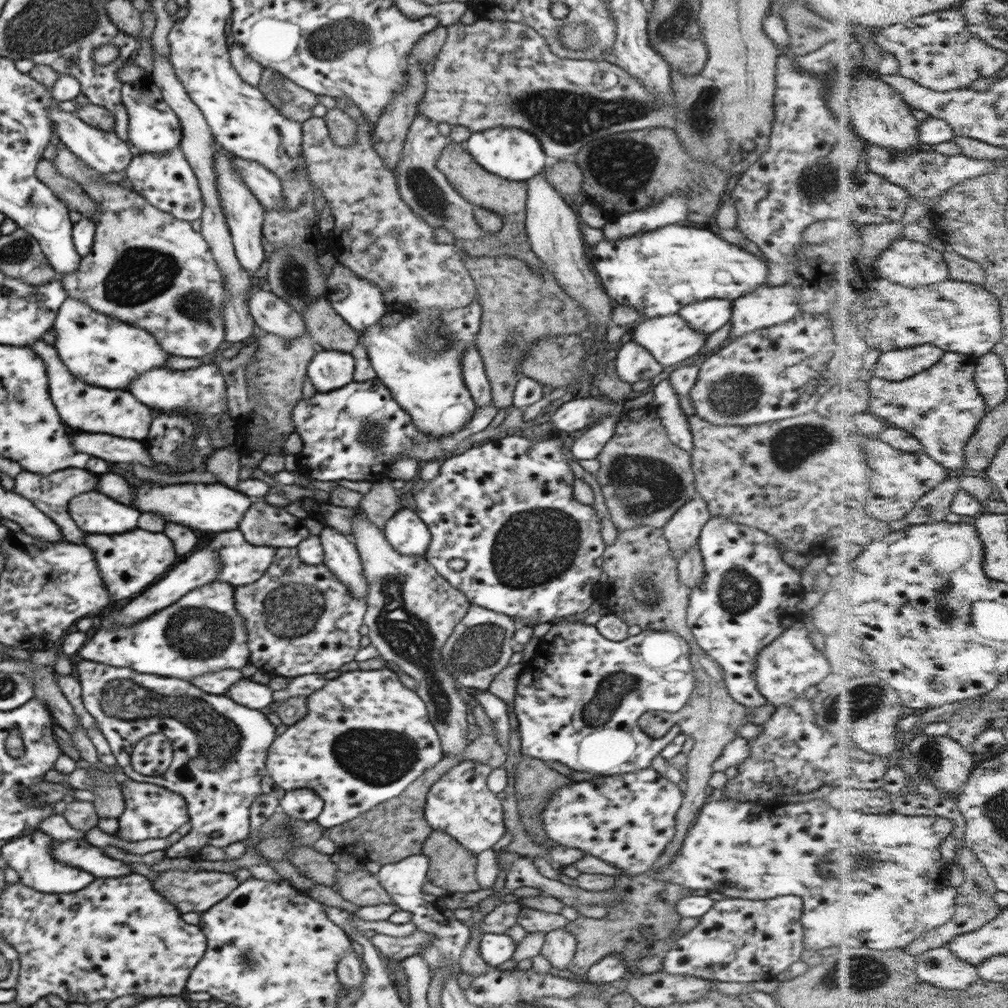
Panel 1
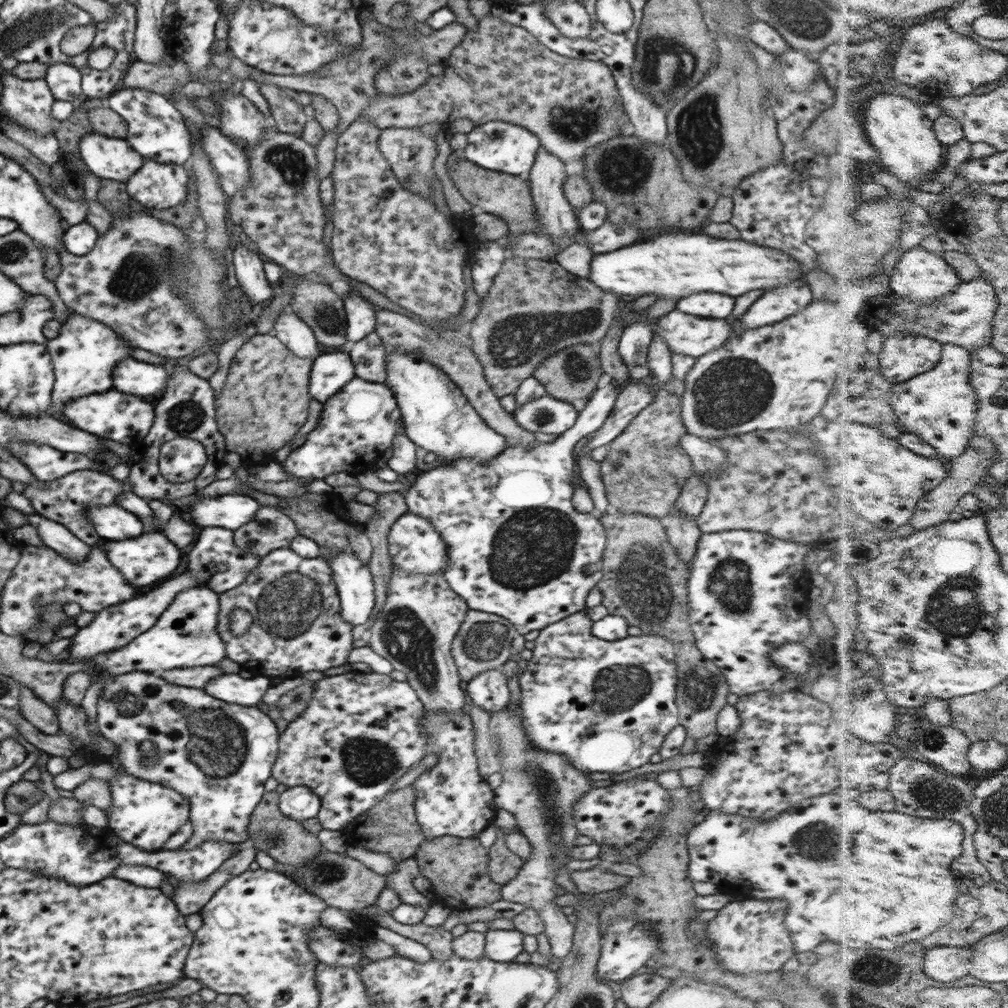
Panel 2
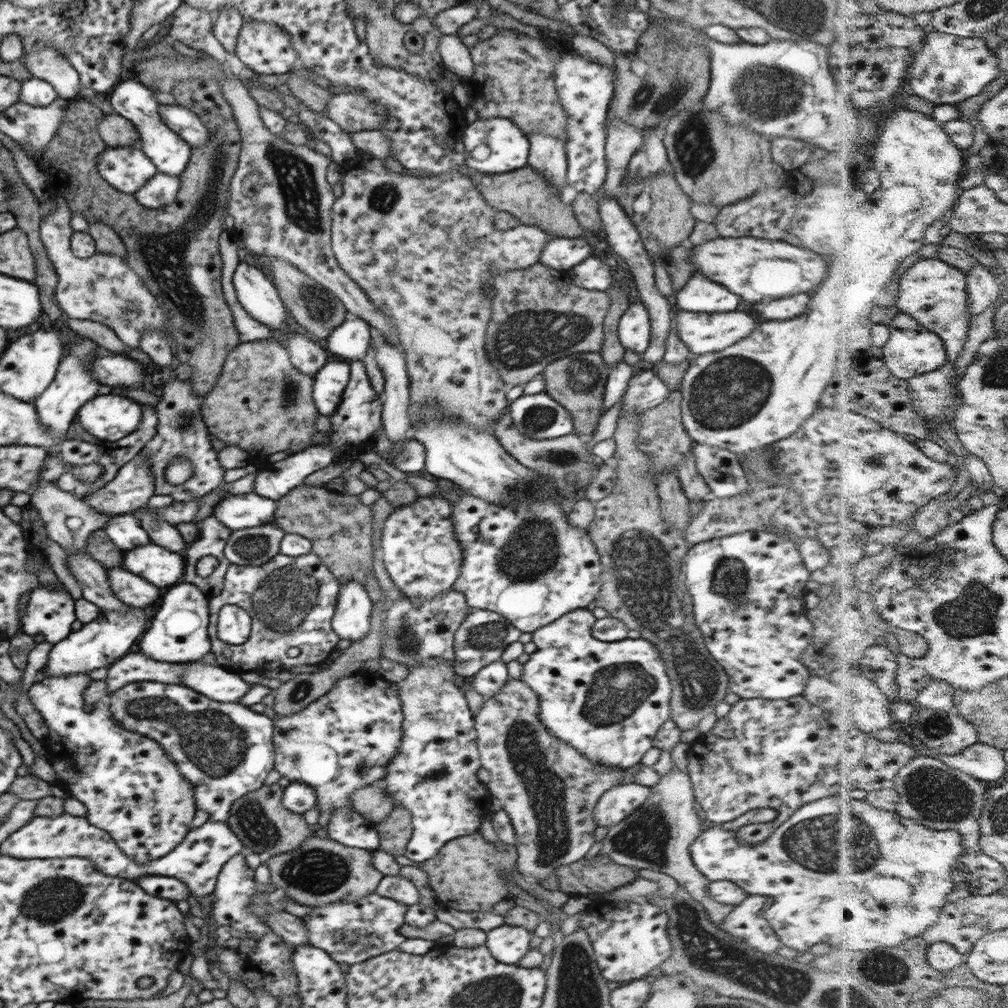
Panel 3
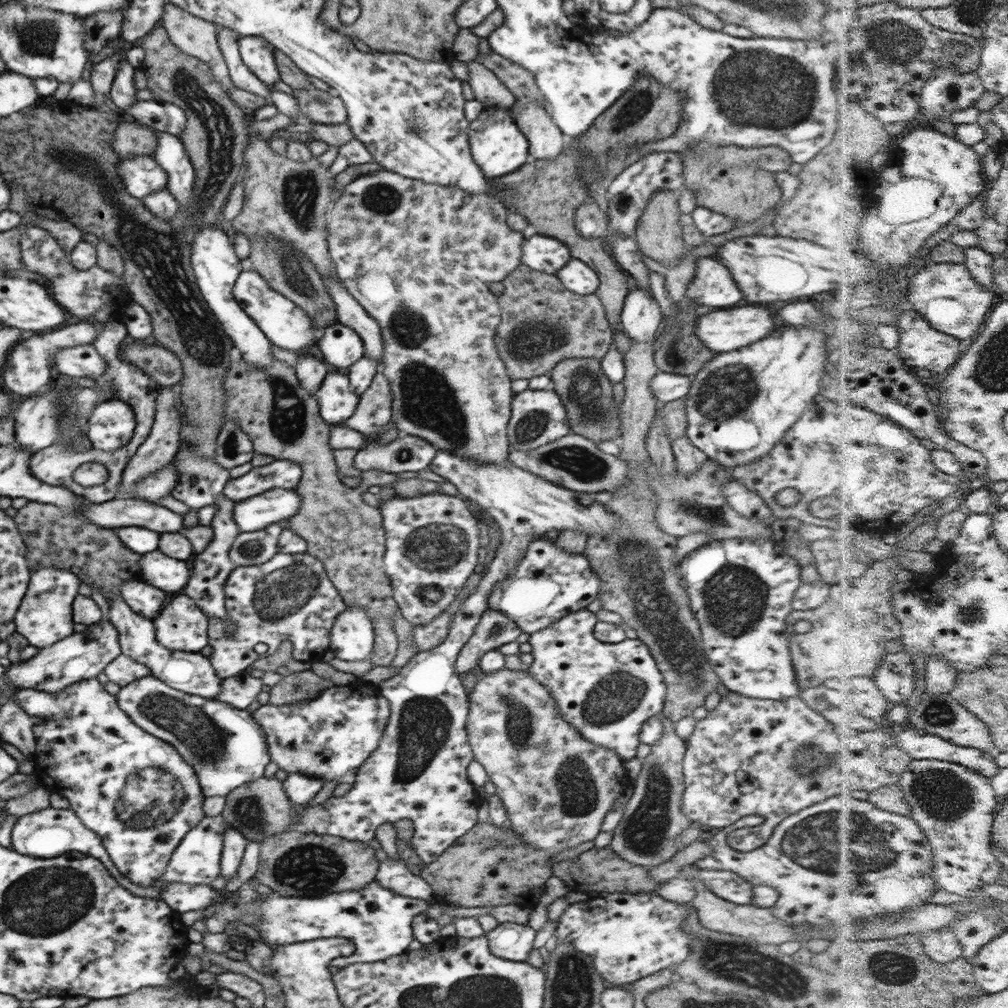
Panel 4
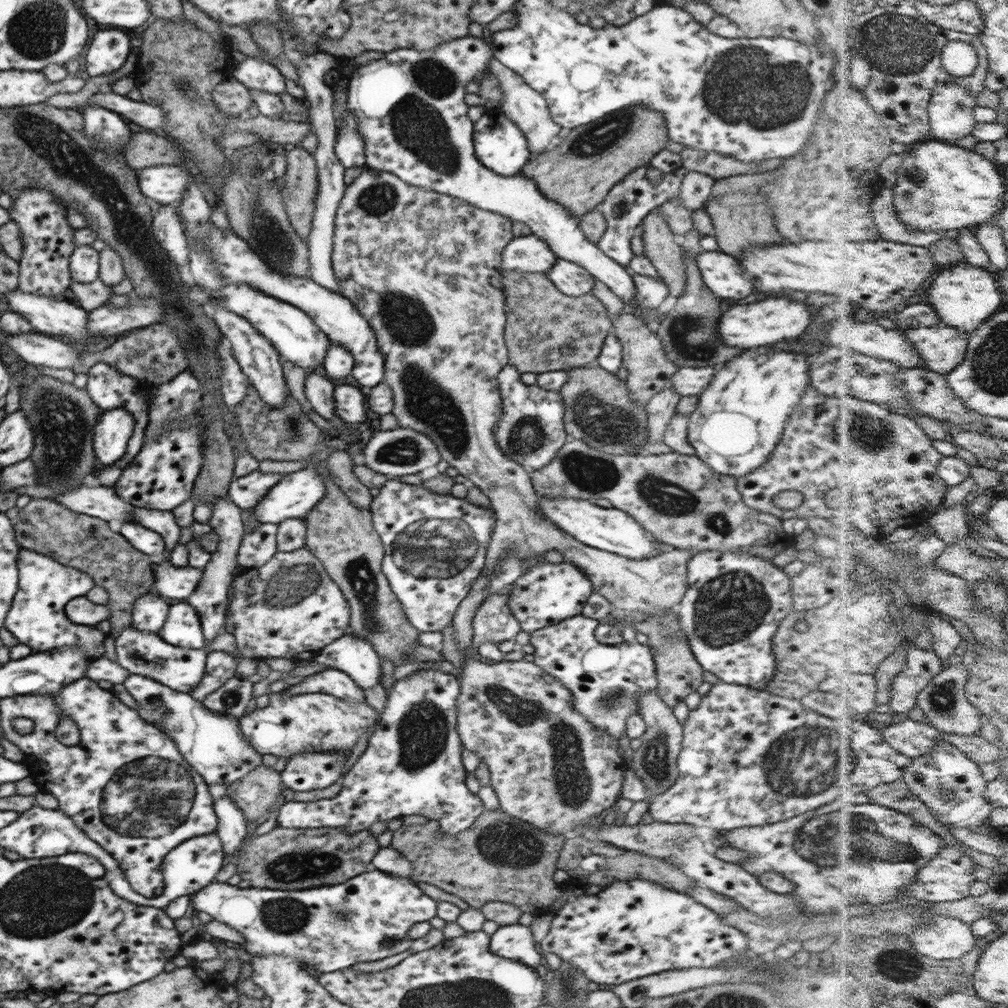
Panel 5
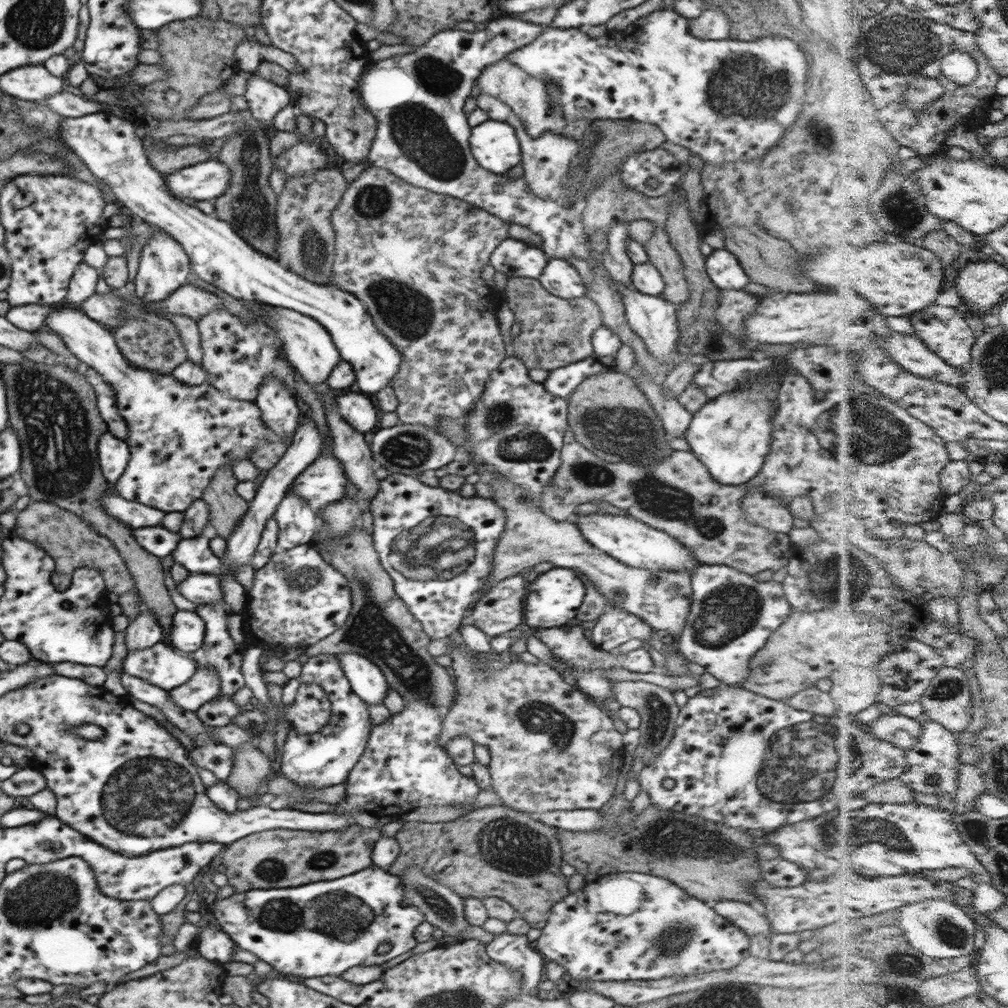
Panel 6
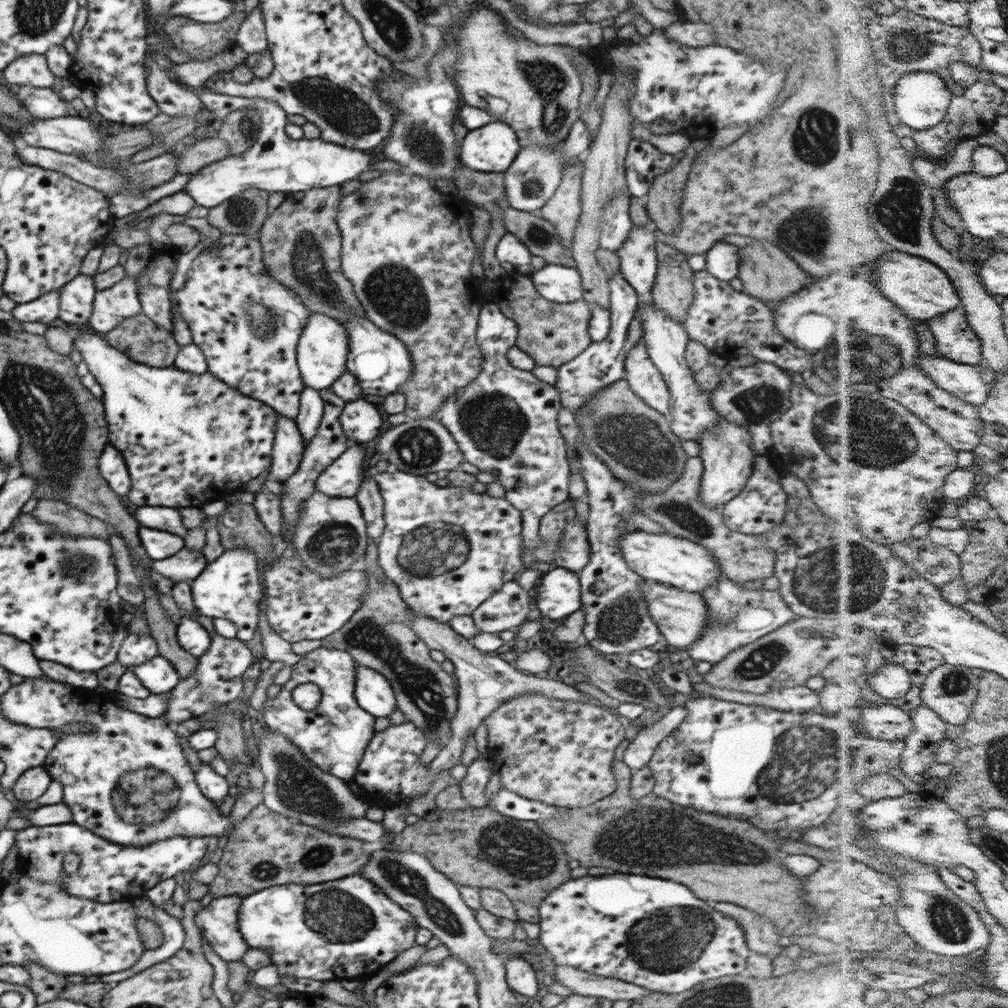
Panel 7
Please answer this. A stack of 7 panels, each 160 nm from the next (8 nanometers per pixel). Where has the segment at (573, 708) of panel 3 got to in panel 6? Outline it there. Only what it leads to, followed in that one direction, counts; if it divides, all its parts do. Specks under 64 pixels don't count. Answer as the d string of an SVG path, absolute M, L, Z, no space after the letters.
M583 624L575 626L560 626L542 629L536 631L533 635L543 642L552 652L553 658L560 659L564 664L568 664L574 669L573 677L576 680L576 685L580 690L586 692L586 696L592 697L592 701L599 706L604 707L605 700L614 696L611 680L606 679L599 674L600 670L608 670L610 668L624 668L630 672L653 672L653 659L645 648L632 650L624 656L617 656L617 652L604 651L596 648L590 641L587 635L588 626Z

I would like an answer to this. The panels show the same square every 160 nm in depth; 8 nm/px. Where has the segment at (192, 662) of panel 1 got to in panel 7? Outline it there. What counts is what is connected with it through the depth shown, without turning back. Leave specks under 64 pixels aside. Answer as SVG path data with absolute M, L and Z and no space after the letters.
M182 616L177 625L176 637L178 645L196 658L206 655L210 649L211 638L208 631L197 619Z

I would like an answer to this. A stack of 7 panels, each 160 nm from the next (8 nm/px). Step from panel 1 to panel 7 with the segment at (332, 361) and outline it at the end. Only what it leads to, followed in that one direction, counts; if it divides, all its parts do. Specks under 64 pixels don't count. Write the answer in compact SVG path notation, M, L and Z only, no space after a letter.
M362 399L347 402L339 419L344 434L355 444L374 440L383 424L376 406Z

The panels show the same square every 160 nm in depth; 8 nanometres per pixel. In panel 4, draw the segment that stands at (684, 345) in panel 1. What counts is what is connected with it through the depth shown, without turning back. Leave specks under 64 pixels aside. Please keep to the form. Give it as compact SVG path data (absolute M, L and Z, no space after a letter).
M742 306L732 310L716 309L702 311L695 323L695 335L705 344L707 349L715 353L738 350L752 342L766 338L776 328L776 316L760 306Z

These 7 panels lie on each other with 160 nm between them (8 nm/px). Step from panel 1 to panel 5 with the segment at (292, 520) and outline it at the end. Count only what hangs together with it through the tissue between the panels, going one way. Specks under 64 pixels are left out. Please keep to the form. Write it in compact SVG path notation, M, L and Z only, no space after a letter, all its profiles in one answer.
M262 523L256 531L243 537L237 553L237 562L245 570L260 568L276 555L277 524Z

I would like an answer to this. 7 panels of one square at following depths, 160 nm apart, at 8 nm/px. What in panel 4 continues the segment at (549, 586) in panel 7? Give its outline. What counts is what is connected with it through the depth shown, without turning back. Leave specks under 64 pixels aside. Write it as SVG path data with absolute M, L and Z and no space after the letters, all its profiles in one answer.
M536 537L528 543L528 551L521 558L516 571L494 585L488 604L513 620L522 632L532 634L541 631L553 622L570 613L586 609L586 606L599 598L602 582L591 568L584 553L568 553L560 549L556 542Z

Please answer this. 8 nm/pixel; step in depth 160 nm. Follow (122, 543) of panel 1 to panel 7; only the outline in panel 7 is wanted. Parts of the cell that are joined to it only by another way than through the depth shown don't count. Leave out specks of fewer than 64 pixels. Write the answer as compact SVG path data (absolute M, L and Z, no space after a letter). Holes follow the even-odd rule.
M304 387L299 398L299 413L295 421L299 431L305 438L305 448L312 440L322 420L324 401L319 391ZM246 549L225 551L191 582L192 598L199 613L230 620L237 626L237 639L245 642L257 638L260 600L264 596L257 561L254 553Z

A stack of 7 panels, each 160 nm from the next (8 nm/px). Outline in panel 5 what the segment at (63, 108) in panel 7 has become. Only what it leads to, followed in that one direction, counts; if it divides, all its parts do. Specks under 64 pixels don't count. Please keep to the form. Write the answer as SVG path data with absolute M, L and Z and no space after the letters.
M107 90L90 96L87 105L110 109L112 112L148 129L163 127L165 123L165 112L162 109L144 102L135 102Z

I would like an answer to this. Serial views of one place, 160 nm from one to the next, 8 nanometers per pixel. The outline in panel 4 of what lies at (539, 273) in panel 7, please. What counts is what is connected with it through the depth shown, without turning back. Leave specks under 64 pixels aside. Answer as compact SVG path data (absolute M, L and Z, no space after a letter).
M574 258L570 259L555 275L570 292L578 295L594 294L599 285L599 276L594 269Z

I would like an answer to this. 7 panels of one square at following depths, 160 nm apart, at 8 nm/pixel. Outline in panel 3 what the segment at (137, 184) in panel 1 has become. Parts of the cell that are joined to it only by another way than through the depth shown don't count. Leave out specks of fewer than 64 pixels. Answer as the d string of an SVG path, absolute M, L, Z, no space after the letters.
M156 172L149 182L132 195L142 206L159 209L175 201L180 185L180 178Z

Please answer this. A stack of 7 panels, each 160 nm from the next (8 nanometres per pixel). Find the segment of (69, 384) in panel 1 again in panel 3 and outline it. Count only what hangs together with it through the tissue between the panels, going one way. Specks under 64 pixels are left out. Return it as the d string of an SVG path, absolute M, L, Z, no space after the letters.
M96 395L77 412L82 428L103 442L115 443L134 432L143 415L143 405L122 395Z

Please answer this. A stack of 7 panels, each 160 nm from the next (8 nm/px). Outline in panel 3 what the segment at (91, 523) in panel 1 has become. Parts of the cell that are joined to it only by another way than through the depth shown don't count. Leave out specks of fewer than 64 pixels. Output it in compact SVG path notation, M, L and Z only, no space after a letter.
M128 513L117 514L110 518L104 527L104 532L123 552L148 545L150 542L148 534L141 528L140 522L136 522L136 518L132 518L132 514Z

